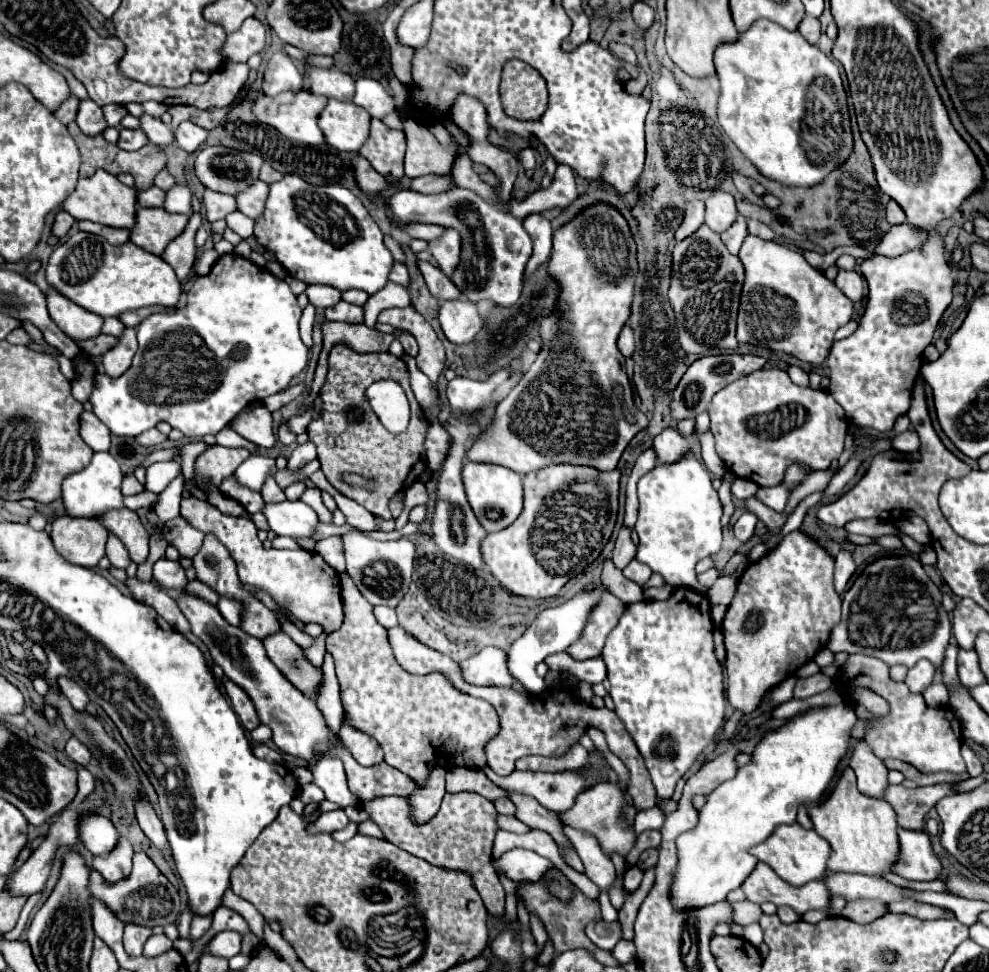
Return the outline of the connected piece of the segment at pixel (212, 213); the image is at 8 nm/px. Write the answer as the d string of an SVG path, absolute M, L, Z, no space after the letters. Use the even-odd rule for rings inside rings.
M204 190L202 206L204 206L208 222L214 222L214 220L226 218L226 214L234 212L236 200L234 200L234 196L228 196L228 194L214 194L212 190Z

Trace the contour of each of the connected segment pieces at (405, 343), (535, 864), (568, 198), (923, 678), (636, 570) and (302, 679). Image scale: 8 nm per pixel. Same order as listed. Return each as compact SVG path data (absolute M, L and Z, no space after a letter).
M402 332L402 334L398 336L398 340L400 340L400 344L402 344L402 348L404 348L404 352L406 352L408 356L416 356L416 354L418 354L418 344L416 344L416 340L412 338L412 334Z
M512 848L504 852L500 858L492 858L492 864L496 872L502 872L516 884L544 882L546 874L554 868L554 864L548 858L542 858L534 850L526 848Z
M558 166L556 174L554 174L554 182L550 188L530 194L524 202L512 200L510 210L512 210L512 214L516 214L518 218L524 220L526 216L538 214L546 208L554 208L554 206L566 208L576 198L578 198L578 192L576 192L574 174L568 170L568 166Z
M922 660L922 662L916 662L916 664L908 670L904 682L908 684L908 688L910 688L912 692L924 692L924 690L932 684L934 672L936 672L936 668L934 668L928 660Z
M630 562L630 564L622 570L622 574L624 574L628 580L636 582L638 586L642 586L642 584L652 576L652 570L650 570L650 566L646 566L646 564L642 564L642 562Z
M278 632L274 636L268 636L264 640L266 656L270 662L286 674L286 678L300 688L302 694L314 698L320 682L322 682L322 672L316 670L306 658L302 648L284 632Z

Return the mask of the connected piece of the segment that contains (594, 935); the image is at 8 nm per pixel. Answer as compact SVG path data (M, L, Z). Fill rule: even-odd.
M590 922L586 926L586 936L602 950L612 950L616 946L616 942L622 938L620 936L620 924L618 922Z

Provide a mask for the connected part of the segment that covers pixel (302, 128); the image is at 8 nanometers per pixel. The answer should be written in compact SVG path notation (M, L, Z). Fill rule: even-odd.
M288 90L288 92L280 92L278 96L270 98L270 96L258 96L254 100L252 112L256 114L256 118L272 128L276 128L282 136L310 144L310 146L318 146L324 142L324 136L320 134L318 122L316 122L316 114L320 114L322 106L324 106L326 98L324 96L316 96L308 90Z

